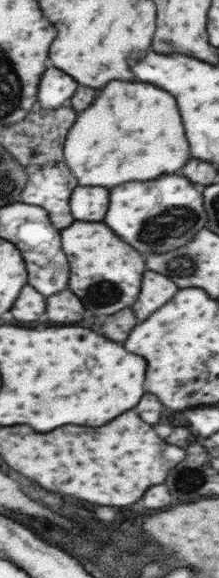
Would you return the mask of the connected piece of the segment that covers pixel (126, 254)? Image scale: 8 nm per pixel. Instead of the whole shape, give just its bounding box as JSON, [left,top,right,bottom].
[62,221,144,315]

